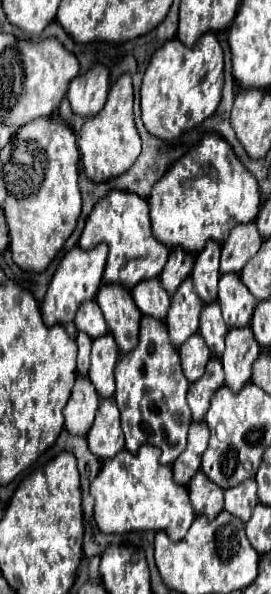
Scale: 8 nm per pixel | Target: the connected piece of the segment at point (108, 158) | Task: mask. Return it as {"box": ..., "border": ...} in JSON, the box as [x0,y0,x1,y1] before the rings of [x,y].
{"box":[79,72,141,182],"border":[[[129,72],[111,84],[103,110],[93,118],[85,118],[85,124],[79,132],[79,152],[83,172],[93,182],[105,182],[113,176],[119,176],[121,172],[127,172],[137,160],[141,152],[141,138],[133,120],[133,84]]]}

